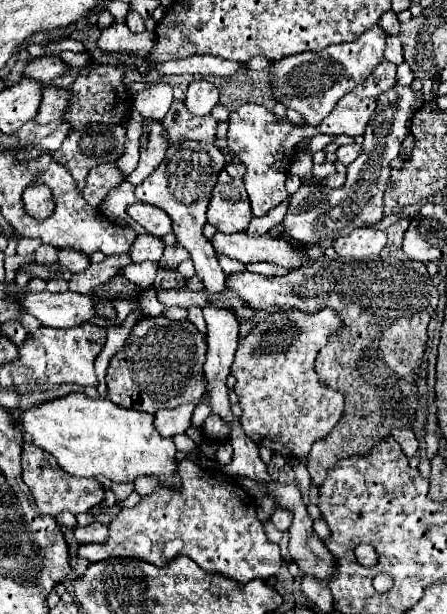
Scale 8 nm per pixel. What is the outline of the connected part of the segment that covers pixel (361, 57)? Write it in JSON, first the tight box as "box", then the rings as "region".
{"box":[269,26,387,126],"region":[[[373,26],[353,42],[341,42],[319,52],[301,52],[283,60],[273,60],[269,64],[273,98],[285,108],[299,112],[309,126],[319,126],[323,118],[335,108],[339,98],[361,84],[383,60],[385,38],[387,34],[379,26]]]}

